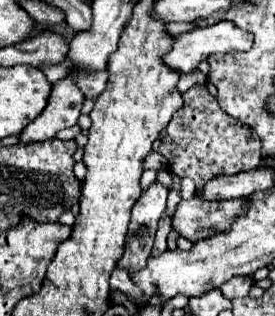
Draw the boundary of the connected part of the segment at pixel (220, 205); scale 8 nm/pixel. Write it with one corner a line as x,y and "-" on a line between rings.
193,197
177,205
177,211
173,213
173,229
195,243
213,233
225,231
241,211
245,211
245,199
209,203

